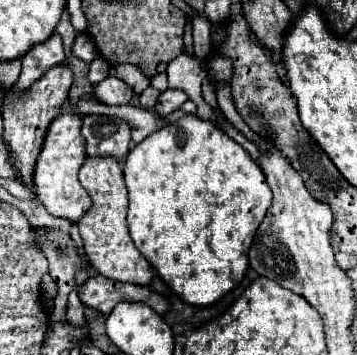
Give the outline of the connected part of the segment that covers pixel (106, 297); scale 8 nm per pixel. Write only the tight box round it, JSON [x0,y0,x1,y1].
[78,274,170,314]

